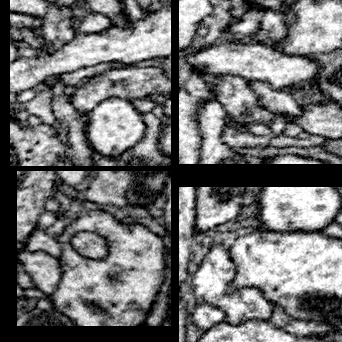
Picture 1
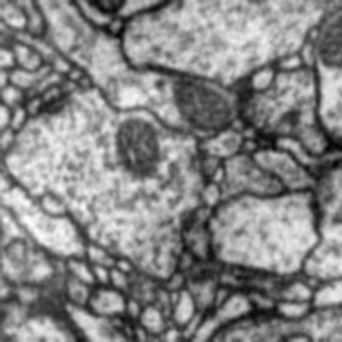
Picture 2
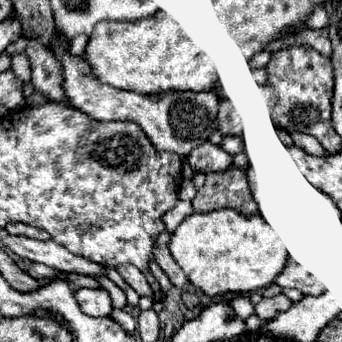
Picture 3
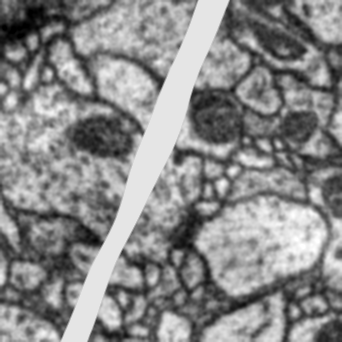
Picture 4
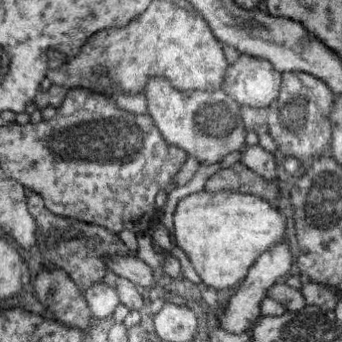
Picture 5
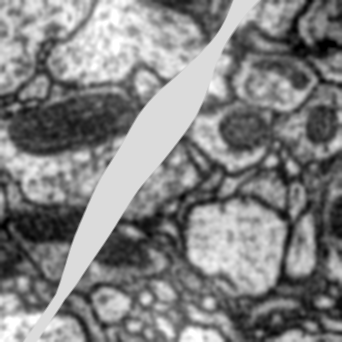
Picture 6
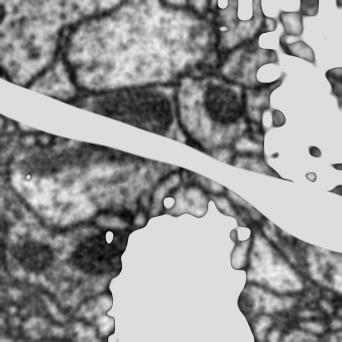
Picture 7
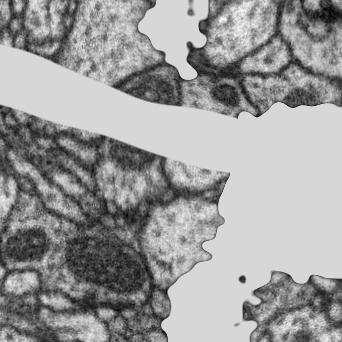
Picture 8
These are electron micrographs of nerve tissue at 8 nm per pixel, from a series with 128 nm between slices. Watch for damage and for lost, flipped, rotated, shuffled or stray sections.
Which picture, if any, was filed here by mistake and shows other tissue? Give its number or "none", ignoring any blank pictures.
1

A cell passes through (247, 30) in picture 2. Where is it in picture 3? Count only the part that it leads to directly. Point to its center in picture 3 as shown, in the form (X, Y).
(189, 47)

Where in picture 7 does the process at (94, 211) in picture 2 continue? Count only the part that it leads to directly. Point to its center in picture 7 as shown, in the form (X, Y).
(98, 164)

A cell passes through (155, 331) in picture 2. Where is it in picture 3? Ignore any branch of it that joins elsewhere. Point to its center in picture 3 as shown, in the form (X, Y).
(150, 320)

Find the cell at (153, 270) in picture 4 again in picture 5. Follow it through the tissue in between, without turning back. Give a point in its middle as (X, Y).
(128, 237)

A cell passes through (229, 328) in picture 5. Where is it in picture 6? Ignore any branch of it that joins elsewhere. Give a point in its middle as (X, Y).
(301, 258)

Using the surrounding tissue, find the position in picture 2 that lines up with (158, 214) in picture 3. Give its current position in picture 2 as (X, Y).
(178, 198)

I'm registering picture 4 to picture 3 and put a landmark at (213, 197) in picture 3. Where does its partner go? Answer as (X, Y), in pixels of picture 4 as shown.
(255, 186)

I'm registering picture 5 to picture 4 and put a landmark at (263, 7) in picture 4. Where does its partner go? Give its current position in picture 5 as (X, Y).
(244, 0)

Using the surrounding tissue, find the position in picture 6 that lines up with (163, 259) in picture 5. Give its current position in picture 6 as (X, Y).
(183, 270)

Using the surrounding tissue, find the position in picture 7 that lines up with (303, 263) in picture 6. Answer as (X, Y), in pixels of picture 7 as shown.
(278, 263)

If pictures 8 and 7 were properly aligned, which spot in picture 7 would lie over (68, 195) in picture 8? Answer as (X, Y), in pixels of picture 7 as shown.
(71, 188)

